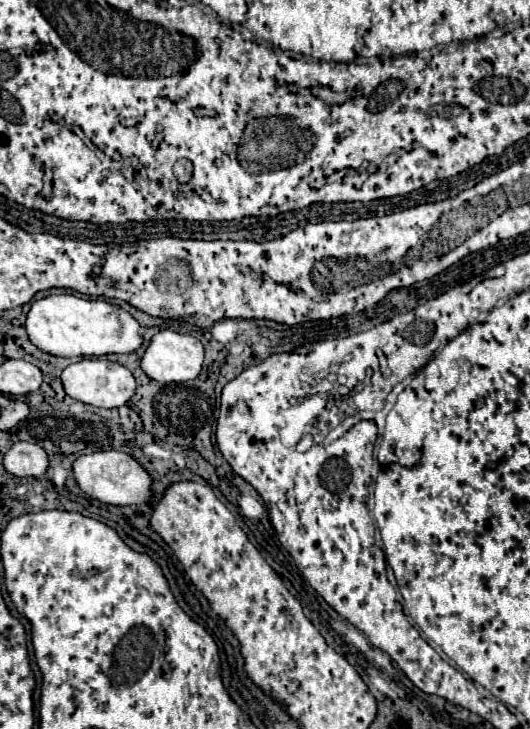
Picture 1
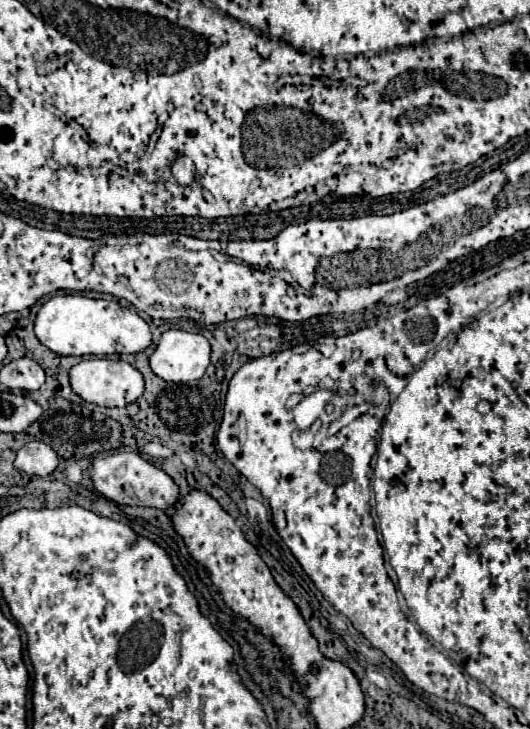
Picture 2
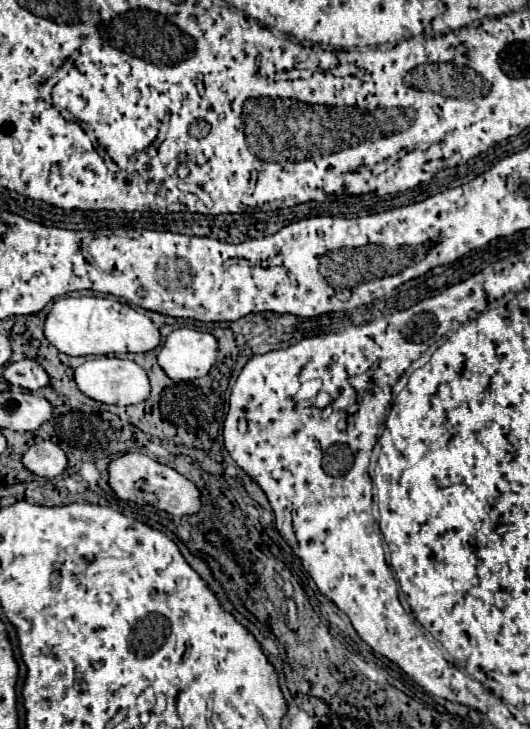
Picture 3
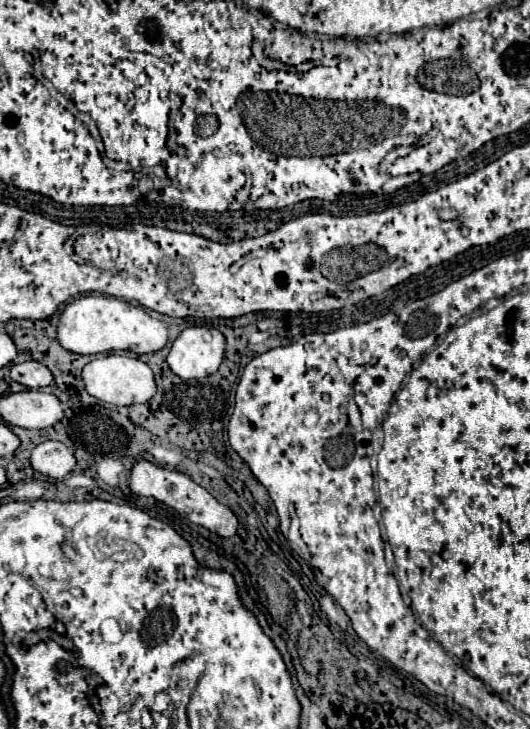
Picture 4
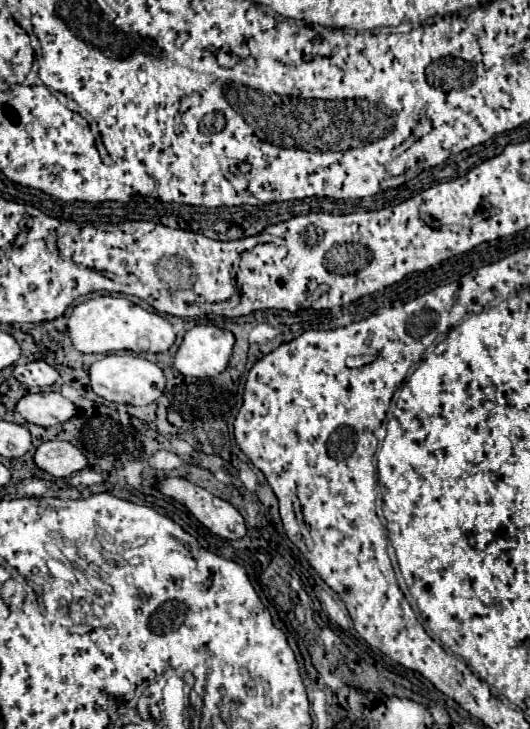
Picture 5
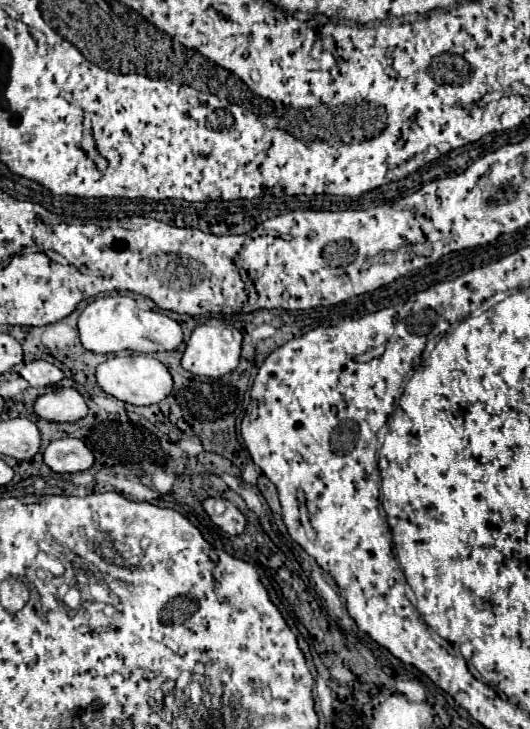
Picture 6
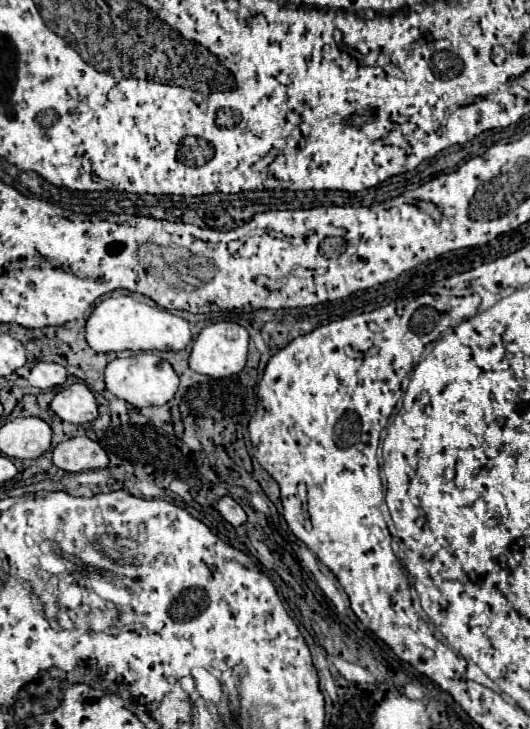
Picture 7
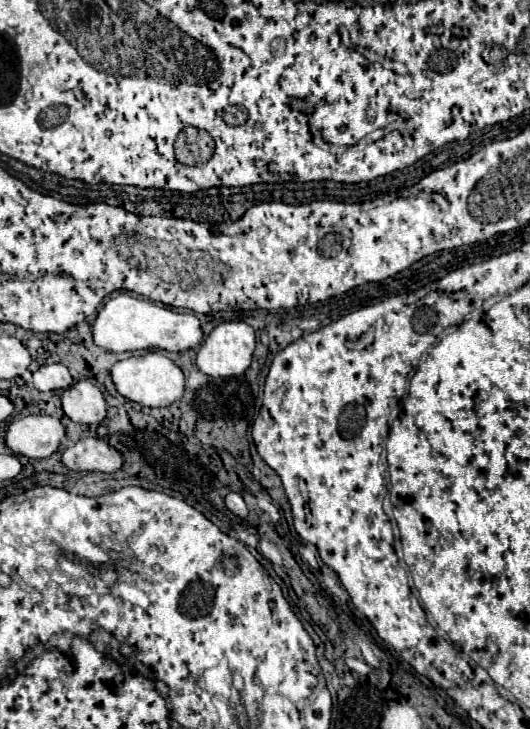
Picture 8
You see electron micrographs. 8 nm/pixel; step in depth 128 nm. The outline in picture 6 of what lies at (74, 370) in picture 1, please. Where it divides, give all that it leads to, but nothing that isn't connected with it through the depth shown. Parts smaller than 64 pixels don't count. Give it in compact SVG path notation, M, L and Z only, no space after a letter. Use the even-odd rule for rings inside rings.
M146 354L108 358L104 364L96 368L96 380L106 394L134 406L148 406L148 404L162 402L172 392L172 386L174 386L168 368L160 360Z

